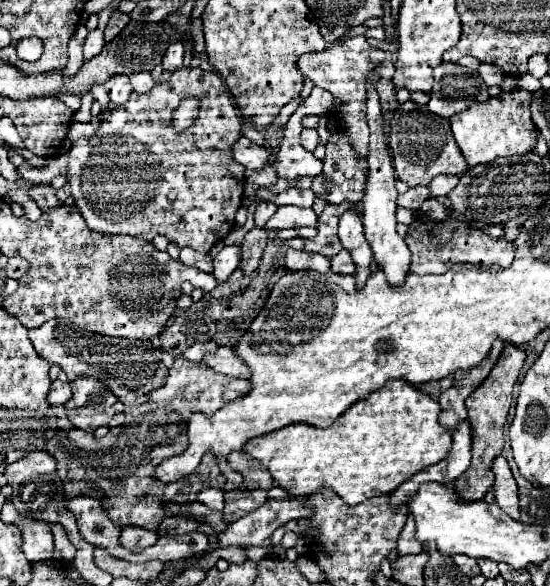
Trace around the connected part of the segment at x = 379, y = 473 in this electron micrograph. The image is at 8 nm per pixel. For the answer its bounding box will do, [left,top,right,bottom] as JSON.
[243,379,451,505]

